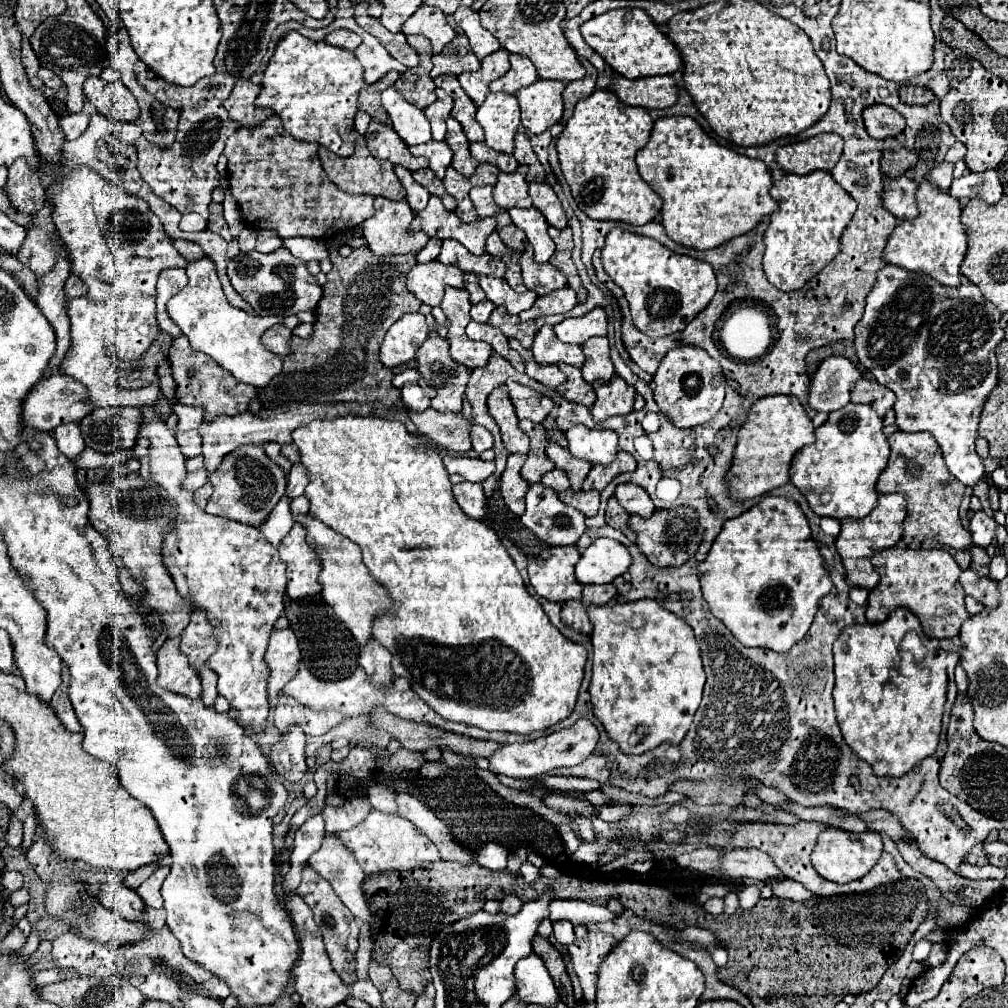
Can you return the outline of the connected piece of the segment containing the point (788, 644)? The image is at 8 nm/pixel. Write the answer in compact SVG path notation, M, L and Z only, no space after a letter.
M765 497L743 515L723 523L719 537L713 541L705 561L699 563L701 591L711 613L741 641L745 647L767 647L789 651L809 631L819 601L831 591L833 583L823 567L817 543L811 539L809 523L799 505L785 497Z

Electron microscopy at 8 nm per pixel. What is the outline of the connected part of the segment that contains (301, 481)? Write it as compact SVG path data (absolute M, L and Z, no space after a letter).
M295 463L293 469L291 469L291 473L289 473L289 477L287 477L285 495L287 497L299 497L299 495L303 495L303 489L305 489L307 483L309 483L309 479L307 479L307 473L305 473L303 465Z

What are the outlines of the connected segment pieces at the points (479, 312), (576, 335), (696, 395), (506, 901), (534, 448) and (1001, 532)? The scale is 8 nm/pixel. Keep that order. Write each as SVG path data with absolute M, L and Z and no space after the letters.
M485 299L485 301L477 303L477 305L473 305L471 317L473 317L473 321L477 321L477 323L487 323L487 319L489 319L489 315L491 315L493 309L495 309L495 305L493 305L489 299Z
M595 307L593 311L589 311L583 317L561 321L553 329L555 329L555 335L559 337L559 341L583 345L589 337L607 335L607 315L601 307Z
M693 345L671 349L663 357L651 387L659 411L667 415L675 427L697 427L711 421L719 413L725 399L725 377L721 365L709 357L705 349Z
M507 895L507 897L503 897L503 899L499 901L499 905L501 905L501 911L503 911L503 913L515 915L515 913L521 909L523 901L521 901L519 897L515 897L515 895Z
M535 425L533 429L527 431L529 439L531 439L531 447L529 447L529 453L527 453L527 461L523 463L521 467L521 477L529 483L529 485L535 485L541 481L543 473L551 471L555 465L547 459L545 455L545 447L547 447L547 441L545 441L545 429Z
M977 511L969 521L969 531L973 537L973 543L977 547L987 547L993 539L999 543L1005 541L1005 529L993 521L993 517L985 515L983 511Z

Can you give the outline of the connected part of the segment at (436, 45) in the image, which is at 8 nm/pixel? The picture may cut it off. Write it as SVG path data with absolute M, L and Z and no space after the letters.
M421 5L413 13L413 17L409 17L409 21L403 25L401 33L427 37L433 43L433 55L437 55L455 37L455 31L453 31L453 27L447 25L443 11L435 9L435 7L427 7L427 5Z

